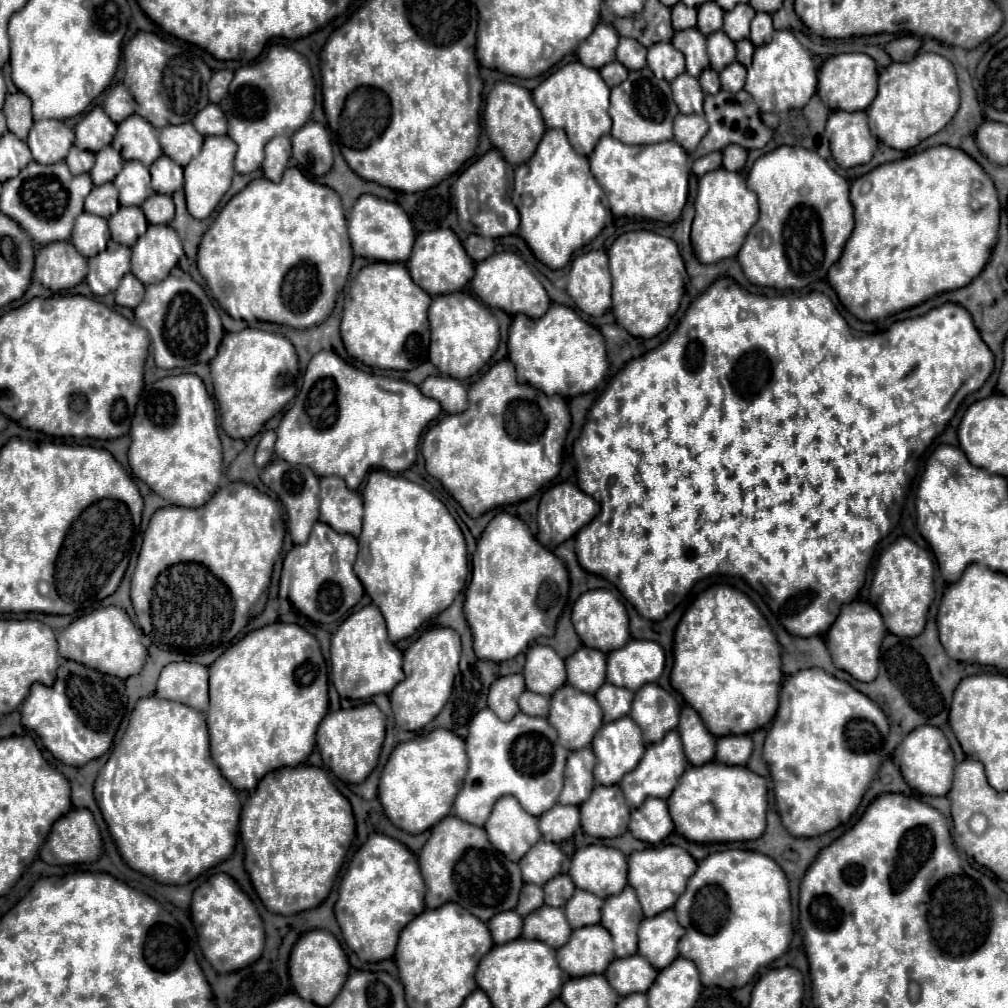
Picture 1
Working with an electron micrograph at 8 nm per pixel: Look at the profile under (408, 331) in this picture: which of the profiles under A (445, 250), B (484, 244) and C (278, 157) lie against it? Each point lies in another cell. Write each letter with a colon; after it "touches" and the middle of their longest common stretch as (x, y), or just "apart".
A: touches (416, 282)
B: apart
C: apart

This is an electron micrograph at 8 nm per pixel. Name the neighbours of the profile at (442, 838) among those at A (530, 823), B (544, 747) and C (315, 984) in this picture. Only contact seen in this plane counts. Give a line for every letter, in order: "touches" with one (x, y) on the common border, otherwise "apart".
A: touches (496, 848)
B: touches (465, 820)
C: apart

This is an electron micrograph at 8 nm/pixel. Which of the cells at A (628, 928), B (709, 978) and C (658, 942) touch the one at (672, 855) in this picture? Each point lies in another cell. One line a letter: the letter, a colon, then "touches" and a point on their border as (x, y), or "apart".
A: touches (637, 899)
B: touches (688, 880)
C: touches (658, 912)

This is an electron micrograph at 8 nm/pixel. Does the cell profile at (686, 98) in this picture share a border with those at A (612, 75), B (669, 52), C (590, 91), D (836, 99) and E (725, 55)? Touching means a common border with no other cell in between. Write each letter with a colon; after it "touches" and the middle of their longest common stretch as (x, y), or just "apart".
A: apart
B: touches (677, 76)
C: apart
D: apart
E: apart

